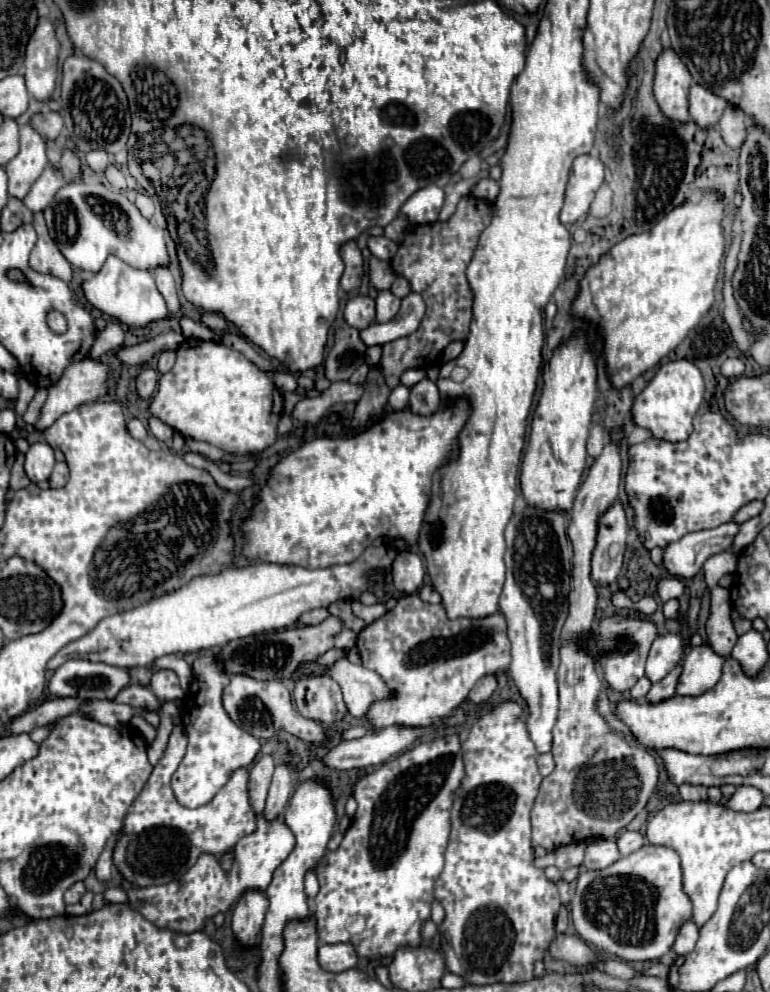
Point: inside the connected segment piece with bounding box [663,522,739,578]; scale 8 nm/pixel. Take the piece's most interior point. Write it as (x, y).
(684, 558)

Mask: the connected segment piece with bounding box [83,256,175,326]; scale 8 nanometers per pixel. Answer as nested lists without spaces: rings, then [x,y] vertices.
[[[115,256],[107,258],[105,266],[91,280],[83,282],[83,292],[85,292],[85,298],[97,310],[117,318],[125,326],[147,326],[149,322],[155,322],[155,320],[175,318],[175,314],[171,314],[167,310],[167,304],[155,286],[153,274],[143,272],[143,270],[135,270]]]

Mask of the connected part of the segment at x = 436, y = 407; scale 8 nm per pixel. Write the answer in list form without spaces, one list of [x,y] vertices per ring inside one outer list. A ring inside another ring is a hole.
[[[421,380],[419,384],[415,384],[411,388],[411,398],[409,398],[409,410],[413,414],[419,414],[419,416],[431,416],[435,412],[441,410],[441,396],[439,396],[439,390],[435,386],[435,382],[431,380]]]

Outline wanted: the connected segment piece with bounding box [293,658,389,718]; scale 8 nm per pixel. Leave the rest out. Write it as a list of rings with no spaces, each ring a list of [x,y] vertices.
[[[339,658],[339,662],[333,662],[331,666],[319,666],[319,662],[303,662],[303,666],[299,666],[299,670],[293,674],[293,680],[311,676],[333,678],[343,690],[349,714],[355,718],[363,718],[375,700],[389,696],[385,682],[375,672],[363,668],[361,664],[351,664],[347,658]]]

